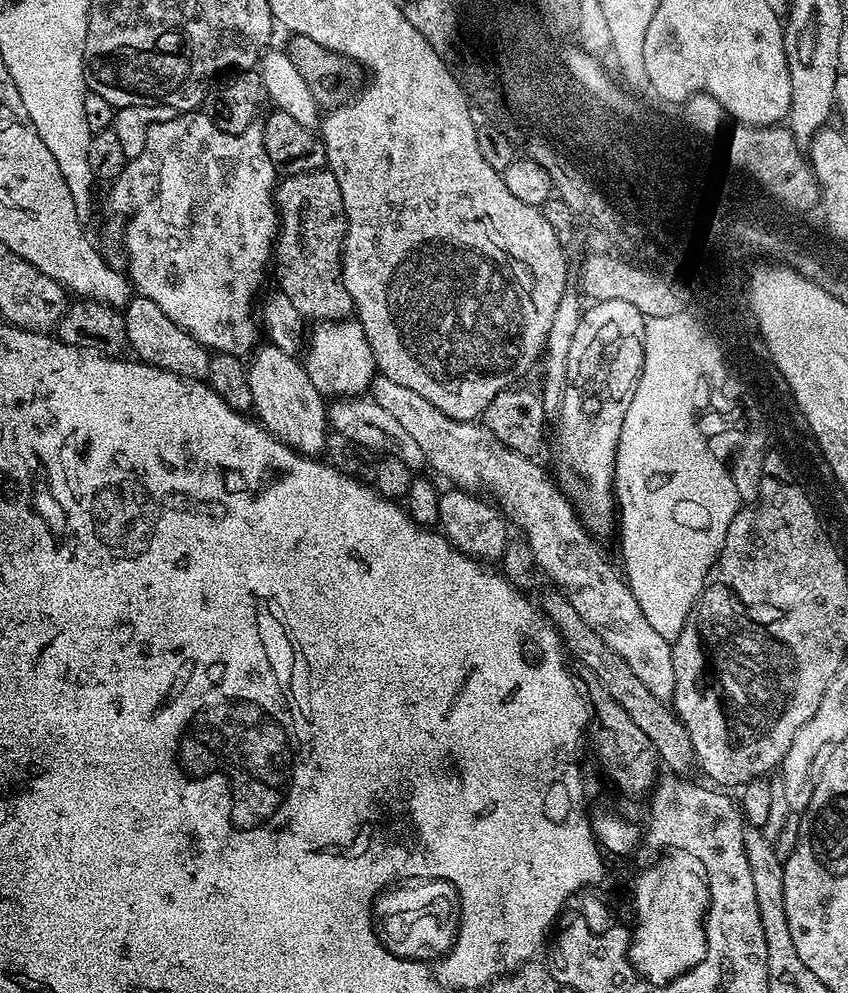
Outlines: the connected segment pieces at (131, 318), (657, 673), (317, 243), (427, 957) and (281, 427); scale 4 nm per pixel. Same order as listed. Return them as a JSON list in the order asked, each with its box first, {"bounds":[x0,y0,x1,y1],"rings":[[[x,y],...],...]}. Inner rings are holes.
[{"bounds":[122,294,209,380],"rings":[[[139,294],[133,295],[131,302],[122,311],[128,348],[135,359],[153,364],[167,372],[185,376],[188,380],[207,377],[209,349],[199,344],[185,328],[178,326],[178,322],[170,322],[164,311],[155,302],[150,302],[150,298]]]},{"bounds":[370,375,676,702],"rings":[[[377,375],[373,380],[370,396],[378,406],[391,413],[392,417],[398,418],[403,429],[418,442],[419,449],[425,455],[425,465],[428,468],[432,467],[438,475],[445,476],[452,483],[449,485],[460,490],[480,490],[480,487],[484,487],[485,493],[492,492],[488,494],[504,513],[509,525],[515,531],[517,528],[520,531],[517,533],[522,534],[522,538],[529,544],[537,569],[564,592],[571,606],[578,610],[579,617],[602,638],[614,654],[618,654],[618,657],[630,666],[635,677],[654,694],[654,697],[663,702],[671,701],[676,694],[672,644],[666,638],[662,638],[662,634],[658,634],[658,630],[654,630],[650,622],[646,622],[646,614],[642,614],[634,594],[628,588],[627,579],[617,569],[616,573],[608,565],[607,558],[600,553],[594,542],[596,540],[581,522],[573,504],[571,506],[567,498],[556,489],[555,482],[535,464],[536,460],[531,455],[516,453],[507,448],[494,434],[487,431],[483,423],[455,420],[438,410],[438,406],[430,406],[430,402],[426,402],[426,398],[421,398],[419,394],[414,394],[414,390],[406,390],[406,386],[398,386],[398,382],[392,382],[384,375]]]},{"bounds":[274,170,354,322],"rings":[[[331,170],[285,176],[274,189],[278,209],[278,235],[274,268],[279,291],[290,298],[294,310],[308,322],[347,320],[354,305],[344,285],[344,239],[348,215],[342,202],[342,186]]]},{"bounds":[372,880,461,962],"rings":[[[446,880],[401,883],[377,896],[375,904],[372,905],[372,926],[376,930],[377,938],[389,952],[404,960],[432,962],[449,952],[456,943],[456,929],[460,927],[461,919],[460,898],[456,895],[455,888]]]},{"bounds":[247,344,330,455],"rings":[[[271,344],[259,345],[247,363],[253,411],[268,432],[304,455],[319,455],[325,446],[330,425],[325,397],[306,374],[296,357]]]}]

